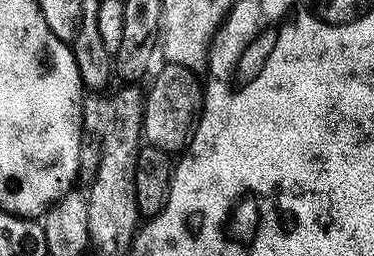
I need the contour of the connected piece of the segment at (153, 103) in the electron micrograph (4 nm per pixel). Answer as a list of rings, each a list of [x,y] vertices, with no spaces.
[[[185,64],[167,65],[145,92],[145,113],[141,123],[144,143],[170,154],[180,153],[193,134],[193,125],[201,111],[202,95],[202,77],[197,77]]]

